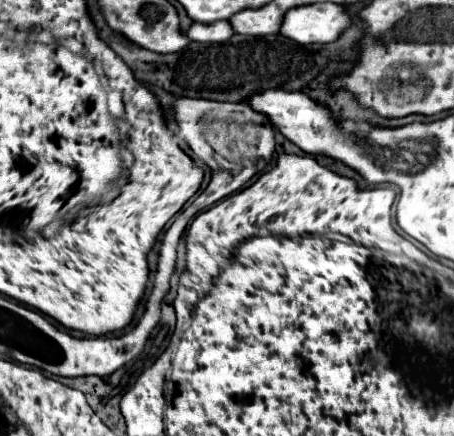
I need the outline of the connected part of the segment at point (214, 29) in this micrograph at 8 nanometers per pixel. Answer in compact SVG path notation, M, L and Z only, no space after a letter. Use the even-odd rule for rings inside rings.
M219 20L215 24L199 24L199 22L193 22L187 30L187 36L193 40L193 42L207 42L207 44L213 44L213 42L225 42L233 36L233 30L231 30L231 24L227 20Z

